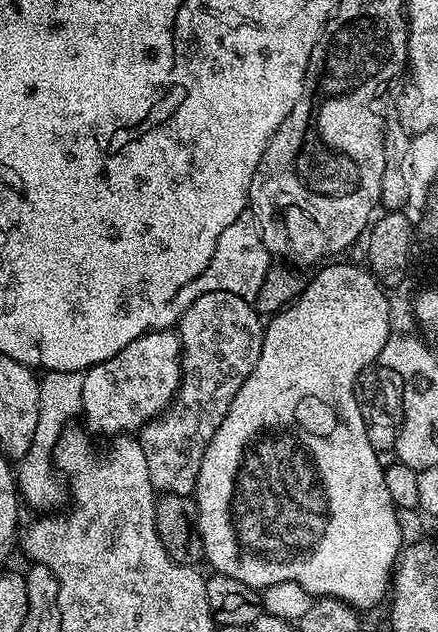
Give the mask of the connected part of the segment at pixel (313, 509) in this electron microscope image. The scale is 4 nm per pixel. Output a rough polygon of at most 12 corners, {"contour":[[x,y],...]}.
{"contour":[[333,261],[199,465],[208,566],[358,612],[403,550],[355,401],[389,340]]}

